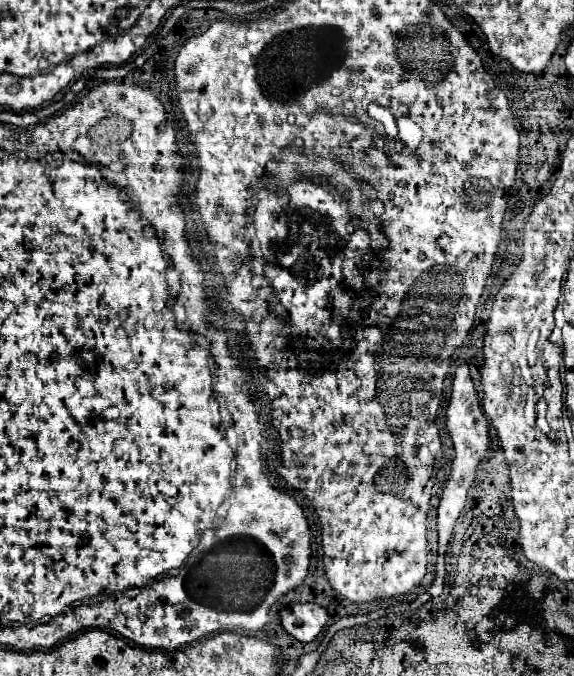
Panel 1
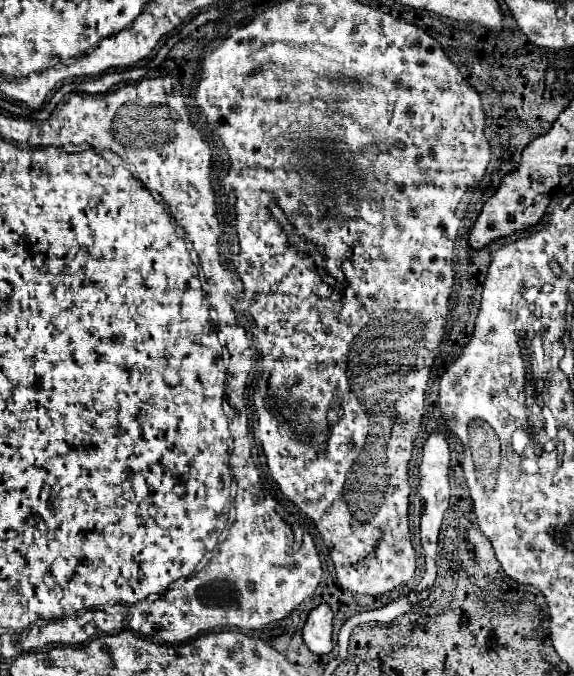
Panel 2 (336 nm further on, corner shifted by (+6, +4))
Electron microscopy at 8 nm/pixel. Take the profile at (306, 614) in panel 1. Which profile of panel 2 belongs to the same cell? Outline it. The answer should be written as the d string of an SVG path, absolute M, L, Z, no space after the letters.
M320 604L308 614L308 620L304 626L306 646L320 656L330 654L334 648L334 644L332 644L332 618L334 618L334 614L332 614L330 606Z

